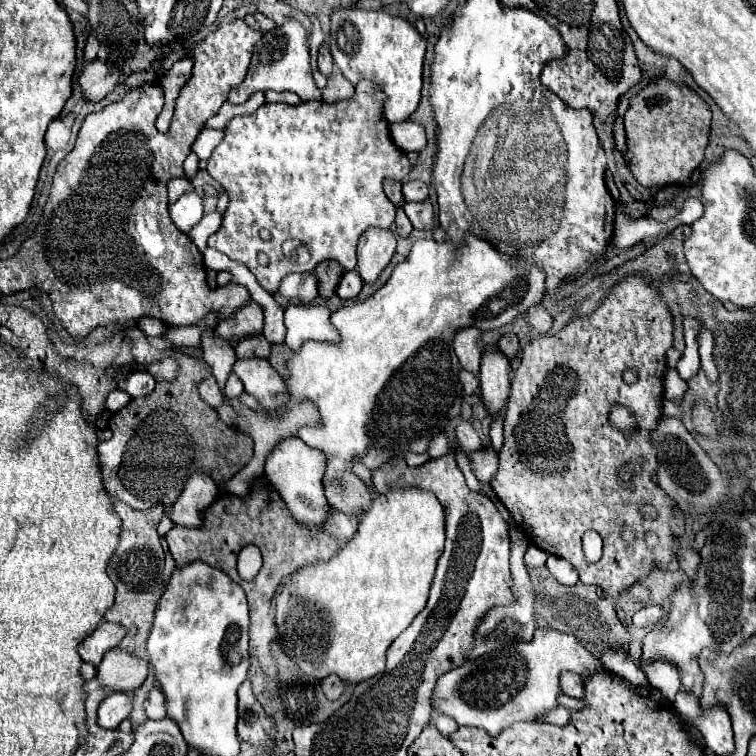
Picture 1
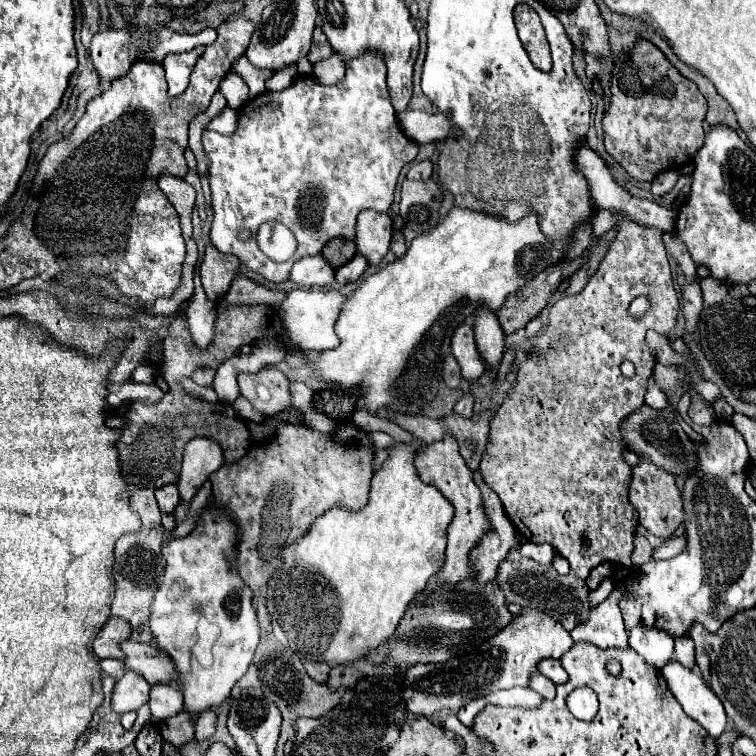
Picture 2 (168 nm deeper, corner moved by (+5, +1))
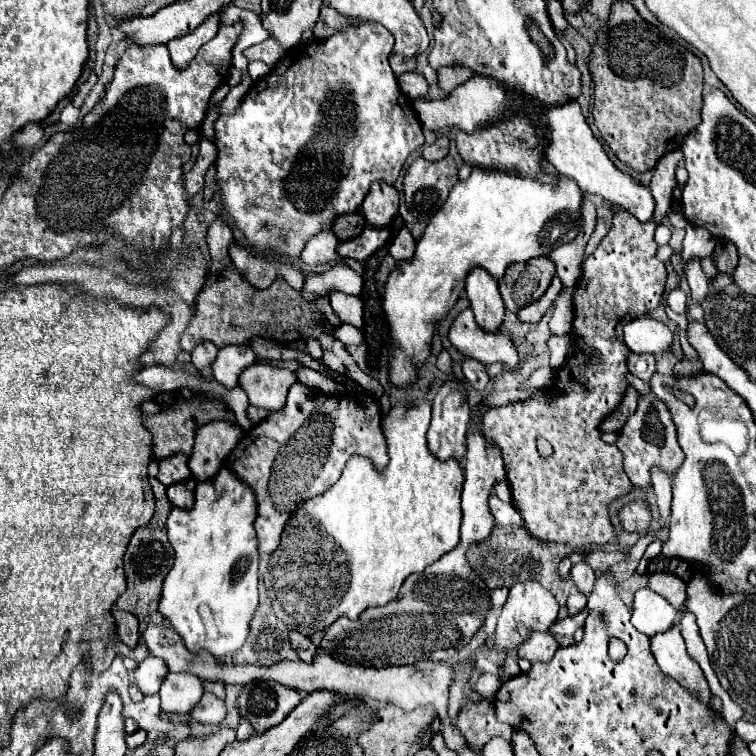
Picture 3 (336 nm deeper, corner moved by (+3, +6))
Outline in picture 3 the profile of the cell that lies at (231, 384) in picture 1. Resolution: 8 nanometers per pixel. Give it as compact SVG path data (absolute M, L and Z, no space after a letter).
M226 346L220 348L214 364L212 364L212 376L218 384L232 390L238 386L238 374L252 366L256 362L256 354L250 346Z

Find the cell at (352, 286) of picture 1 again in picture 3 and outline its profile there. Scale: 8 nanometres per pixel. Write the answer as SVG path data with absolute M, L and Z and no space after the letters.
M364 228L362 236L356 236L354 240L340 244L338 254L342 258L354 258L358 262L366 262L388 240L390 240L390 228Z

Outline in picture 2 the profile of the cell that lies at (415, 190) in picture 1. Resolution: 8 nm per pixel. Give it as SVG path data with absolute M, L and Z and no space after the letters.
M426 159L426 161L420 161L420 163L414 163L412 167L410 167L410 171L408 171L408 179L420 179L420 181L426 181L426 179L430 179L432 177L432 173L434 173L434 163L430 161L430 159Z

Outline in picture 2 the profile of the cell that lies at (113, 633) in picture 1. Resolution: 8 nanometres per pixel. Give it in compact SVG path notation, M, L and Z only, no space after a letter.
M110 617L106 621L106 625L102 627L98 639L94 641L94 653L100 659L106 657L114 657L114 659L122 659L124 653L120 653L120 643L126 641L132 633L132 627L128 621L120 619L120 617Z

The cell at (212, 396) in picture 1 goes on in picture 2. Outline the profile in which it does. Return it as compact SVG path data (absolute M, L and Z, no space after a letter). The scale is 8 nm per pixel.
M198 369L196 373L192 373L192 381L196 381L198 385L212 385L214 379L214 369Z

